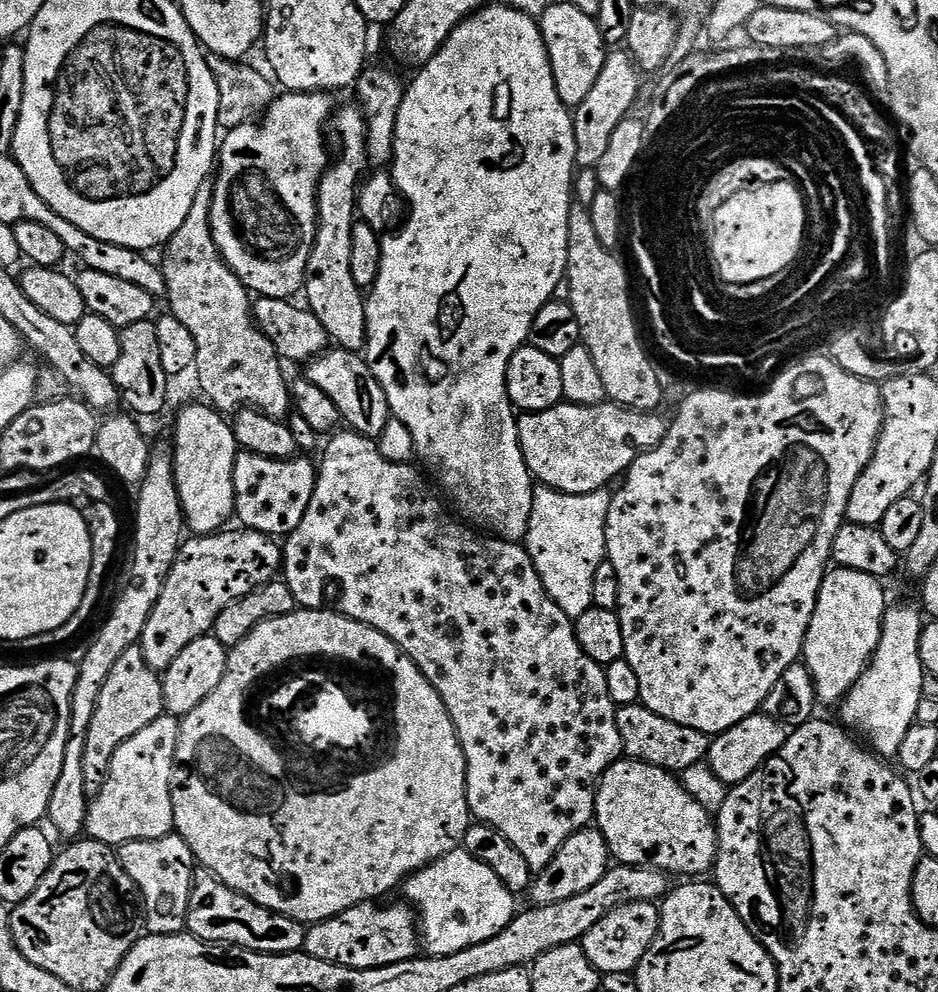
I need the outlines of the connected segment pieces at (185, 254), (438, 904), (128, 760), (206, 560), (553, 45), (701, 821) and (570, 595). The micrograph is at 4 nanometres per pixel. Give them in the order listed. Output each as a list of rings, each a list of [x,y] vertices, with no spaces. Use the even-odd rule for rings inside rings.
[[[211,183],[201,186],[198,198],[194,198],[194,206],[190,206],[190,214],[186,214],[186,222],[182,222],[182,226],[178,226],[167,244],[163,245],[166,301],[172,307],[169,308],[171,315],[176,316],[178,322],[190,330],[190,334],[194,334],[194,342],[198,346],[194,376],[200,379],[200,388],[205,396],[203,399],[221,414],[232,414],[241,408],[254,408],[270,418],[283,421],[293,407],[290,384],[287,379],[284,381],[284,372],[280,369],[281,356],[274,350],[270,338],[266,338],[256,324],[253,297],[236,277],[234,270],[230,270],[214,242],[212,189]]]
[[[461,846],[413,872],[403,881],[407,903],[418,913],[422,948],[429,956],[458,954],[470,946],[478,946],[502,931],[518,911],[517,897],[486,866]]]
[[[165,714],[114,750],[106,782],[88,805],[86,832],[91,839],[119,846],[135,840],[157,840],[173,831],[170,778],[179,737],[180,720]]]
[[[251,530],[228,531],[196,534],[191,537],[193,540],[185,539],[180,545],[180,553],[138,645],[146,662],[158,674],[163,674],[190,642],[209,635],[218,614],[222,614],[230,602],[277,579],[281,571],[282,548],[273,537]]]
[[[571,2],[549,3],[548,9],[538,17],[538,23],[550,58],[558,98],[562,98],[562,102],[574,110],[584,101],[586,94],[590,94],[594,82],[598,82],[598,74],[602,74],[602,66],[606,62],[609,49],[595,19],[582,14],[582,10],[578,10],[578,6]]]
[[[631,758],[614,761],[601,778],[596,789],[594,824],[606,838],[609,853],[619,863],[632,864],[636,868],[657,868],[673,877],[680,876],[676,878],[700,878],[703,872],[711,873],[716,862],[716,851],[720,849],[713,813],[707,812],[673,773]]]
[[[540,486],[532,494],[528,532],[522,543],[538,570],[542,586],[574,622],[594,606],[595,575],[608,555],[606,514],[610,514],[611,501],[608,488],[590,494],[566,494]]]

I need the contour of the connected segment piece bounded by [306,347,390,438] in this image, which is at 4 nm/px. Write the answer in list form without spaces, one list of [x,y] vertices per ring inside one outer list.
[[[333,347],[317,356],[307,368],[307,380],[314,382],[314,386],[319,386],[321,390],[326,390],[326,394],[330,394],[330,402],[338,406],[341,421],[351,431],[358,432],[362,436],[379,438],[382,430],[386,430],[386,422],[390,419],[388,399],[378,378],[374,378],[367,359],[361,353]]]

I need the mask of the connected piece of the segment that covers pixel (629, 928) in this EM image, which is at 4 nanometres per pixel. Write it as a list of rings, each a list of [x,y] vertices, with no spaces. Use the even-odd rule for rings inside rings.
[[[631,900],[629,904],[618,906],[610,910],[584,935],[582,947],[586,958],[601,974],[609,972],[612,976],[620,976],[623,972],[635,973],[637,966],[642,962],[646,950],[654,942],[660,925],[660,910],[653,901],[638,902]]]

